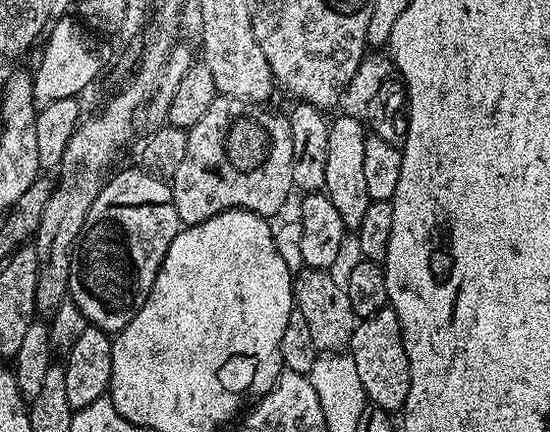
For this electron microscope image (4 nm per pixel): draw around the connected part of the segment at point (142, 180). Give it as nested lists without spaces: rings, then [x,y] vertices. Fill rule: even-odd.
[[[136,165],[118,171],[105,182],[88,210],[84,230],[80,232],[72,252],[68,278],[68,293],[72,302],[82,309],[91,326],[101,327],[109,333],[123,329],[136,316],[138,309],[142,309],[174,237],[182,230],[180,218],[172,204],[172,188],[165,180]]]

